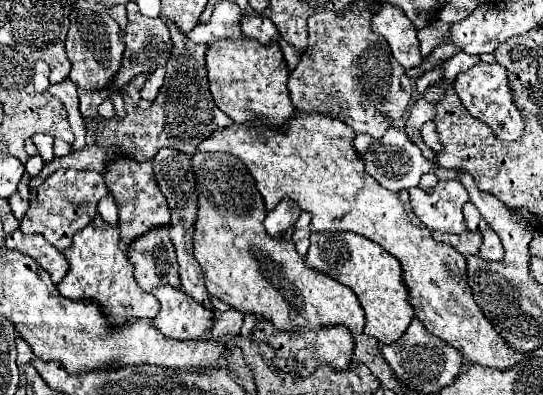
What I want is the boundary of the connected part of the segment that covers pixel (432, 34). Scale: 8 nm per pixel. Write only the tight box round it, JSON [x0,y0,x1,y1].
[418,22,452,58]

